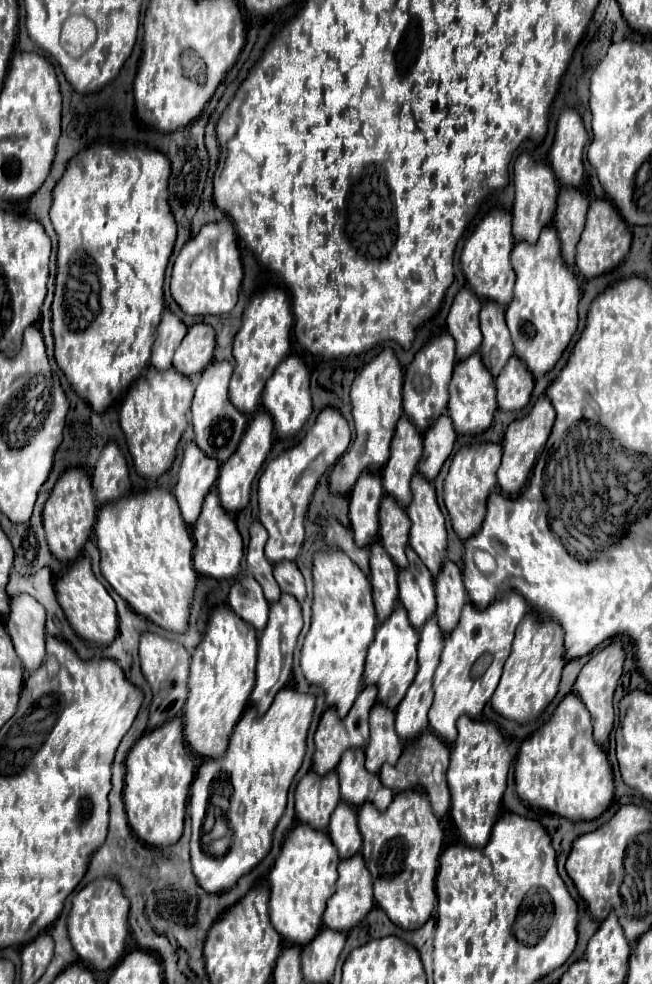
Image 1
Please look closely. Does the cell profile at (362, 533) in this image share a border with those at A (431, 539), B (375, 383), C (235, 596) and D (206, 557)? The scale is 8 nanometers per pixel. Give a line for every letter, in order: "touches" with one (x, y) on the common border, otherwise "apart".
A: apart
B: touches (360, 474)
C: apart
D: apart

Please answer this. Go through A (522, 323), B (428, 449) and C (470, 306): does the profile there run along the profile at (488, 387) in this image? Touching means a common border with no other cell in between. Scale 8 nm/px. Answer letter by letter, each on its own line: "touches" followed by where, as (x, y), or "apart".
A: apart
B: touches (452, 421)
C: touches (468, 356)

